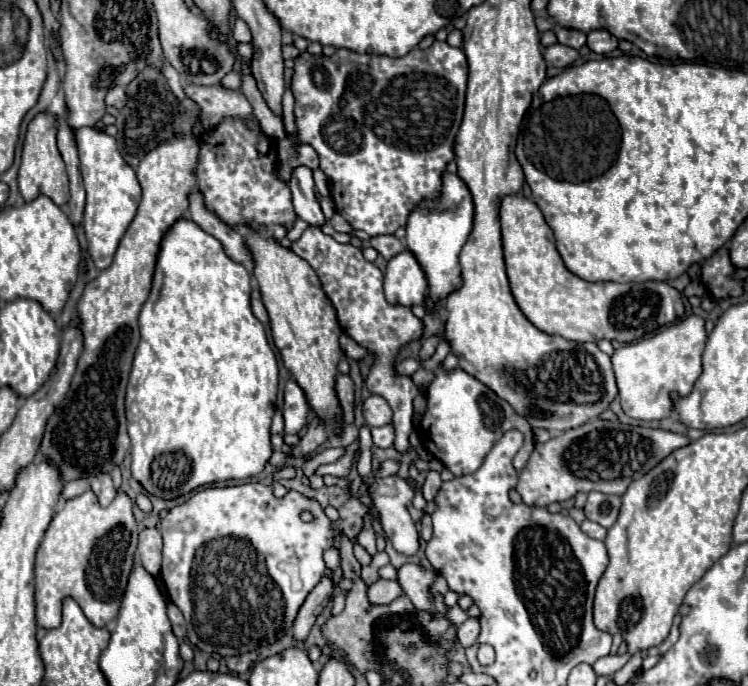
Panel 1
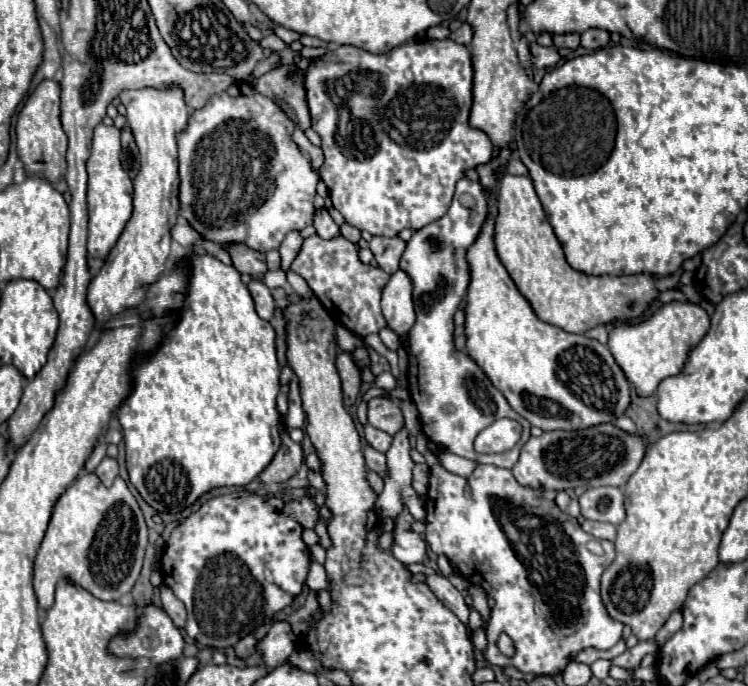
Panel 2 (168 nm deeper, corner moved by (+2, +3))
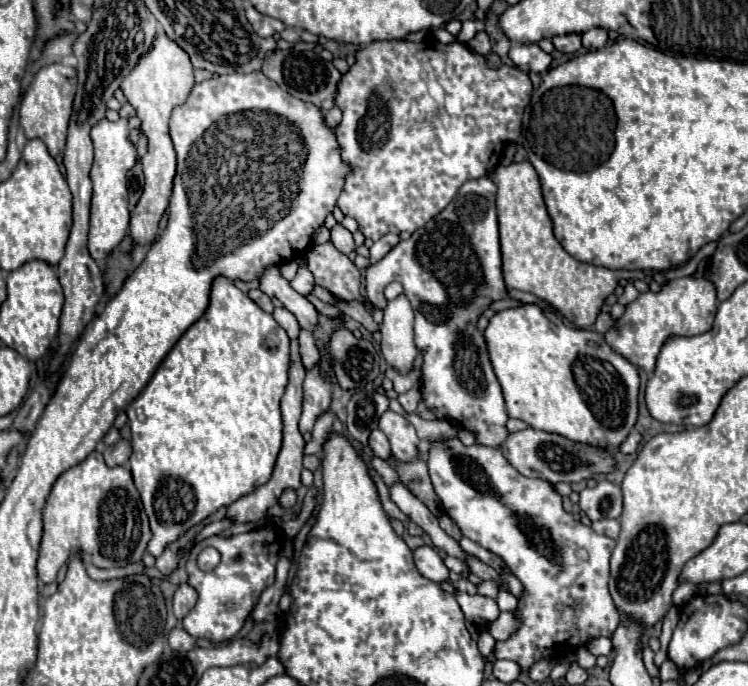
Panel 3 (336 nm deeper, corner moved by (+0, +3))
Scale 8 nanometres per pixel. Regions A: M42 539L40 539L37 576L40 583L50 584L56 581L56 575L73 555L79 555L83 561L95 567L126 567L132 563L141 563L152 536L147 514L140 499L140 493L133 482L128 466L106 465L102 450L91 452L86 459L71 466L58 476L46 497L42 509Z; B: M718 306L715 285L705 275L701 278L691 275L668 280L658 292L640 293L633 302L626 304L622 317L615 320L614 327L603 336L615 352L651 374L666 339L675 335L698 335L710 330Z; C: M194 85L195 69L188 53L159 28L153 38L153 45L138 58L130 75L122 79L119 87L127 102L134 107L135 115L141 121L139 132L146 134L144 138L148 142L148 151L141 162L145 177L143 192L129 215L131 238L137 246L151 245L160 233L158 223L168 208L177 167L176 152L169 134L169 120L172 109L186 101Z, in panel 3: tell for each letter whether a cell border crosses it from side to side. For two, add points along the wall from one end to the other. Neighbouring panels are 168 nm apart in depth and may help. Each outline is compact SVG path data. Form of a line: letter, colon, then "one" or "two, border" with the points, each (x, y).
A: one
B: one
C: one

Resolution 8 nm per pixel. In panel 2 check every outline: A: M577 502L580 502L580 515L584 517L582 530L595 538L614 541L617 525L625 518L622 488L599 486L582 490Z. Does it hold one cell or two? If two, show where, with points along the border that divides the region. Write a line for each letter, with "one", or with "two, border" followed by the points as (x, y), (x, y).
A: two, border (585, 519), (605, 521), (616, 525)

